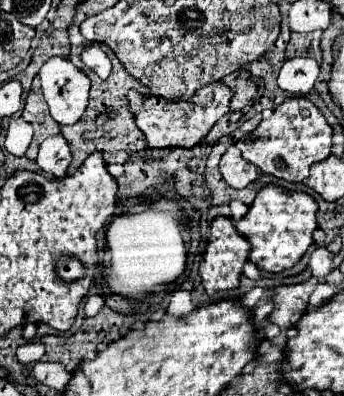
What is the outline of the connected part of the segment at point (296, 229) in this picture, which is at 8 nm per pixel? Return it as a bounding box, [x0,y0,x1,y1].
[235,185,317,273]

